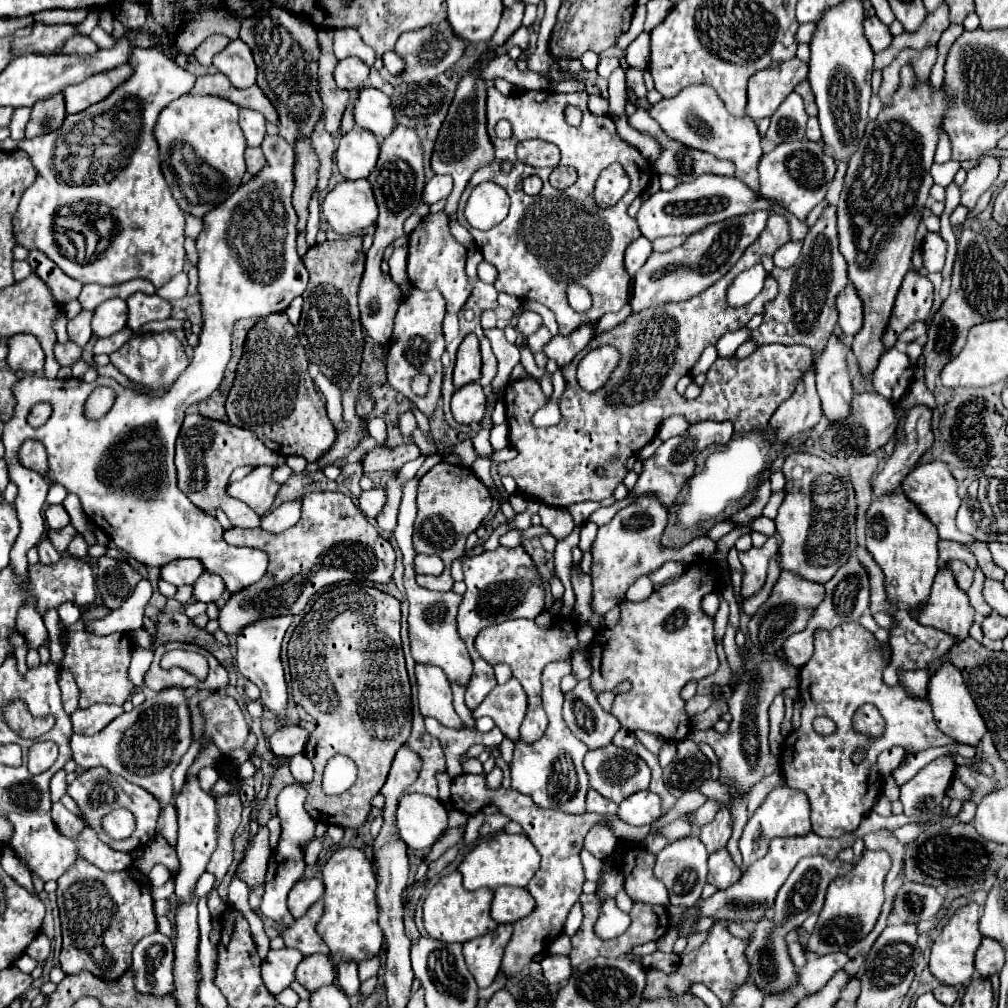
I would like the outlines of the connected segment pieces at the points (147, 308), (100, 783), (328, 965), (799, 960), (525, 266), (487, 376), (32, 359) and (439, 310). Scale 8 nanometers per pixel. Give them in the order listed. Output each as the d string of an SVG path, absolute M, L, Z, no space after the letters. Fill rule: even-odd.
M134 293L126 299L128 303L128 327L138 331L142 325L150 321L162 321L170 317L170 303L160 299L158 295Z
M92 767L88 771L84 771L82 775L78 775L70 785L68 785L68 795L76 801L76 805L82 811L82 819L88 827L92 827L98 835L100 841L104 841L106 845L110 845L116 851L122 853L130 853L138 847L146 847L154 837L156 837L156 821L160 815L160 805L158 801L144 791L142 787L136 787L134 783L128 783L124 777L120 775L112 775L110 771L106 771L104 767ZM116 807L126 807L128 811L134 813L136 817L136 833L134 837L130 837L130 841L112 841L108 837L104 837L104 831L100 829L100 817L104 817L104 813L110 813Z
M324 953L304 957L304 961L296 967L296 981L308 991L318 989L320 985L330 985L334 981L334 965L330 957Z
M798 942L789 943L788 951L795 967L798 969L802 968L806 963L806 958L801 945Z
M496 87L488 89L486 99L486 115L488 115L488 135L496 149L496 159L508 159L514 163L514 171L510 175L502 175L498 161L492 161L490 165L478 169L460 201L456 219L472 233L480 253L488 263L492 263L498 269L498 279L494 283L498 293L512 293L520 299L536 299L544 303L558 321L560 333L570 335L584 323L598 321L604 313L618 313L628 303L628 289L630 289L630 275L624 267L624 251L626 247L636 241L642 233L638 229L636 219L632 219L626 211L632 205L632 201L642 195L642 191L650 183L650 163L642 159L642 155L624 143L614 127L614 121L610 117L596 117L588 109L588 95L586 91L580 93L550 93L550 91L524 91L520 95L502 95ZM568 105L576 105L582 109L582 125L570 127L564 121L564 109ZM500 119L508 119L512 125L512 137L498 139L494 137L494 125ZM524 139L544 139L554 143L562 153L562 165L572 165L578 171L578 179L568 189L554 189L548 183L548 175L552 169L540 169L530 167L522 163L516 157L516 145ZM612 163L620 163L624 171L630 177L630 189L628 193L612 207L598 207L594 201L594 183L602 169L606 169ZM528 175L540 175L544 179L544 187L540 195L530 197L522 189L518 193L518 185ZM478 179L490 179L506 189L506 193L512 199L508 217L492 227L490 231L474 229L464 219L464 205L472 189L478 185ZM570 283L578 283L586 287L592 295L592 309L588 313L576 313L570 303L566 289Z
M486 337L480 341L480 349L482 349L482 375L480 375L478 383L482 387L489 387L490 381L496 375L496 357L494 357L494 353L490 349L490 341Z
M12 335L6 339L6 363L12 371L40 373L44 367L44 351L34 335Z
M412 289L412 295L406 297L396 313L396 325L390 341L390 355L388 355L388 383L404 393L416 409L420 409L426 417L432 417L440 399L442 391L442 363L440 357L444 353L444 337L442 337L442 319L444 319L444 299L436 291L418 291ZM418 373L426 373L430 377L430 389L426 397L418 397L412 393L410 383Z

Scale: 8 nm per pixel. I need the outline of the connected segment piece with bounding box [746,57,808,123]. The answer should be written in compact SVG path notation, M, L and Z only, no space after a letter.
M798 57L754 73L748 81L746 115L756 123L764 117L770 117L788 97L788 93L792 93L794 87L806 79L806 75L808 65L804 65Z

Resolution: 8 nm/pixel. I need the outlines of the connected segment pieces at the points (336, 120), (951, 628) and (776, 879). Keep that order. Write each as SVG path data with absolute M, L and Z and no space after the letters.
M320 57L320 69L318 69L318 95L324 103L324 119L326 119L326 131L336 133L340 129L342 115L348 105L348 91L338 89L332 79L332 69L336 67L336 57Z
M944 565L936 573L930 599L922 607L914 609L912 615L922 625L930 625L958 637L968 637L968 629L974 621L974 609L970 607L968 595L956 587L954 573Z
M808 833L802 837L774 837L768 853L760 861L756 861L756 865L748 867L742 873L738 883L734 883L728 889L716 891L710 899L700 899L696 903L696 909L700 909L700 917L712 915L716 919L726 919L726 921L736 921L736 923L742 923L746 919L758 921L764 915L764 911L774 905L774 897L776 897L778 889L784 885L786 877L798 865L800 859L812 857L812 855L822 855L826 859L838 859L838 853L846 847L852 847L856 839L858 837L854 833L846 833L844 837L838 837L838 839L824 839L824 837L818 837L816 833Z

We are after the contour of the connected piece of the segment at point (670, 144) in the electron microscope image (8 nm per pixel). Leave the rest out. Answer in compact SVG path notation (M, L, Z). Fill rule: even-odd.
M650 117L650 135L656 137L658 141L662 141L662 145L664 145L660 159L654 163L656 173L668 173L668 175L676 177L678 183L694 181L702 173L734 177L732 161L718 159L704 151L688 149L686 145L680 145L678 141L668 141L664 137L660 125L656 125L656 121L652 117Z

